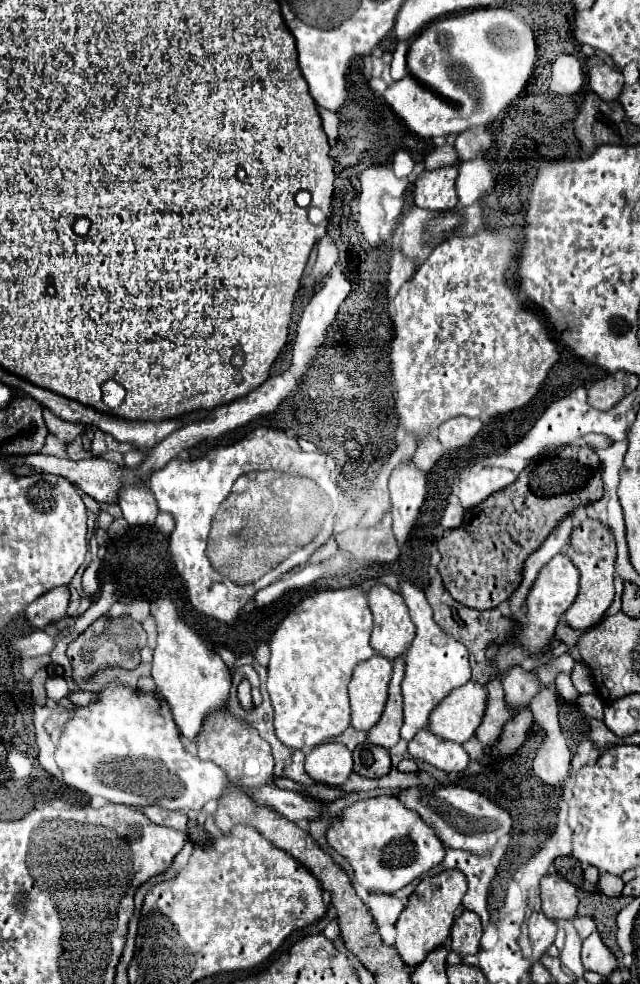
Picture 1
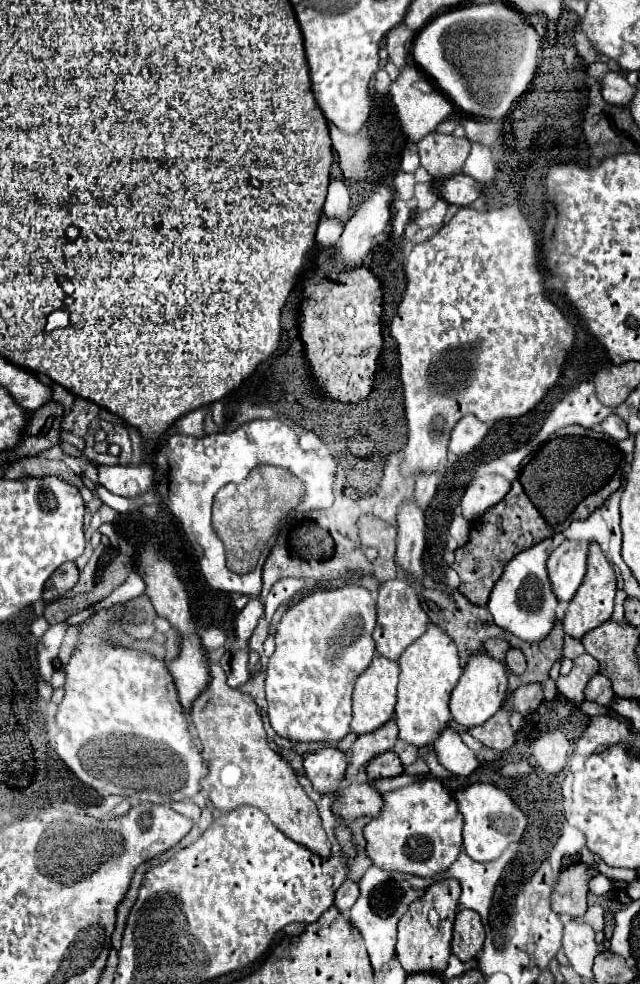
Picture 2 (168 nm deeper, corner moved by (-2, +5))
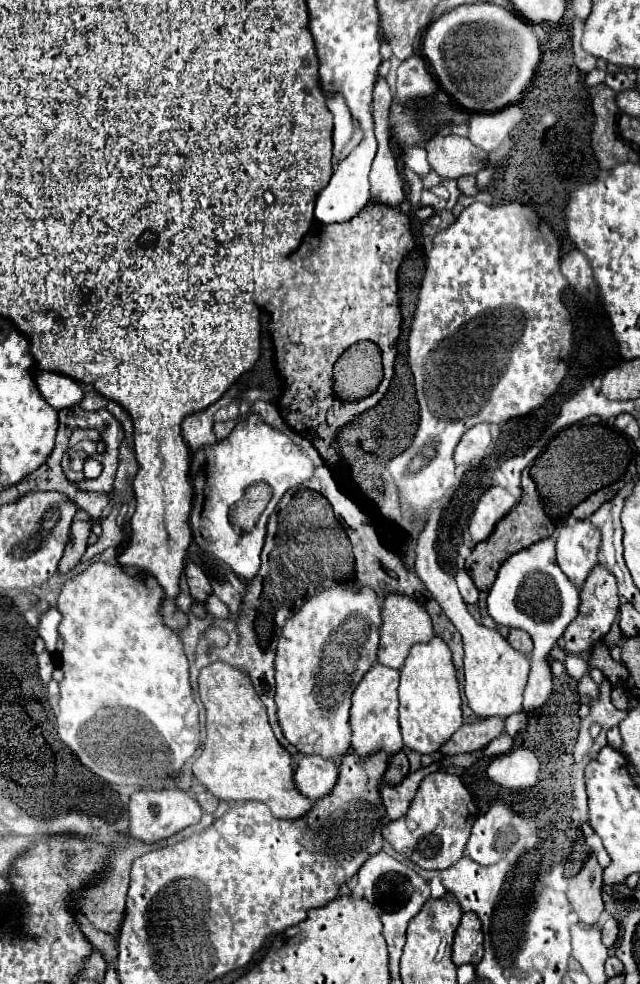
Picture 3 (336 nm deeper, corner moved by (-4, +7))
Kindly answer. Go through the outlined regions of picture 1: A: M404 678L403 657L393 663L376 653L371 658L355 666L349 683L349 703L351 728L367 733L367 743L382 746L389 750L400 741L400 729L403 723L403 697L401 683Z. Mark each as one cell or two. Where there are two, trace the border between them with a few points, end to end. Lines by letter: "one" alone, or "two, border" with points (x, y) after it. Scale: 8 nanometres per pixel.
A: two, border (392, 663), (388, 695), (383, 711), (377, 722), (366, 732)

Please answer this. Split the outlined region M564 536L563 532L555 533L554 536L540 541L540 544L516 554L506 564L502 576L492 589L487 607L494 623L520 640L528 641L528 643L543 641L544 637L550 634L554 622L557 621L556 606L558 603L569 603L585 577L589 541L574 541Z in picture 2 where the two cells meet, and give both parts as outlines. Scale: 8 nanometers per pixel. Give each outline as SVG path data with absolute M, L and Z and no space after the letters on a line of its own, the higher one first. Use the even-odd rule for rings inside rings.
M563 532L543 539L540 544L525 549L516 554L507 564L500 579L496 581L487 607L492 614L493 621L504 631L528 643L538 643L550 634L554 622L557 621L555 609L558 600L552 592L550 578L546 569L546 560L550 553L556 550L567 538Z
M565 539L546 560L548 578L558 603L569 603L586 573L589 541Z

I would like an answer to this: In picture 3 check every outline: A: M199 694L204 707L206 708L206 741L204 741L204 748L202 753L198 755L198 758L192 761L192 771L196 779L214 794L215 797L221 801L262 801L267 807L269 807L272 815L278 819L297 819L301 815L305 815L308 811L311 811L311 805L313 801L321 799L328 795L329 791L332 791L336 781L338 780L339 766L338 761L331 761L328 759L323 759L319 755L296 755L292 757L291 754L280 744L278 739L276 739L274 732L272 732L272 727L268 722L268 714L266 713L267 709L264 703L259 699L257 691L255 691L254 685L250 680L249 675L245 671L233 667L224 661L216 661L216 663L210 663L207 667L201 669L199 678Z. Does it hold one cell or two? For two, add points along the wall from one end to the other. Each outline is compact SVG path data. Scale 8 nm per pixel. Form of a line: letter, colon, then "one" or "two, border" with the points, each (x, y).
A: two, border (294, 758), (292, 764), (293, 785), (312, 802)

